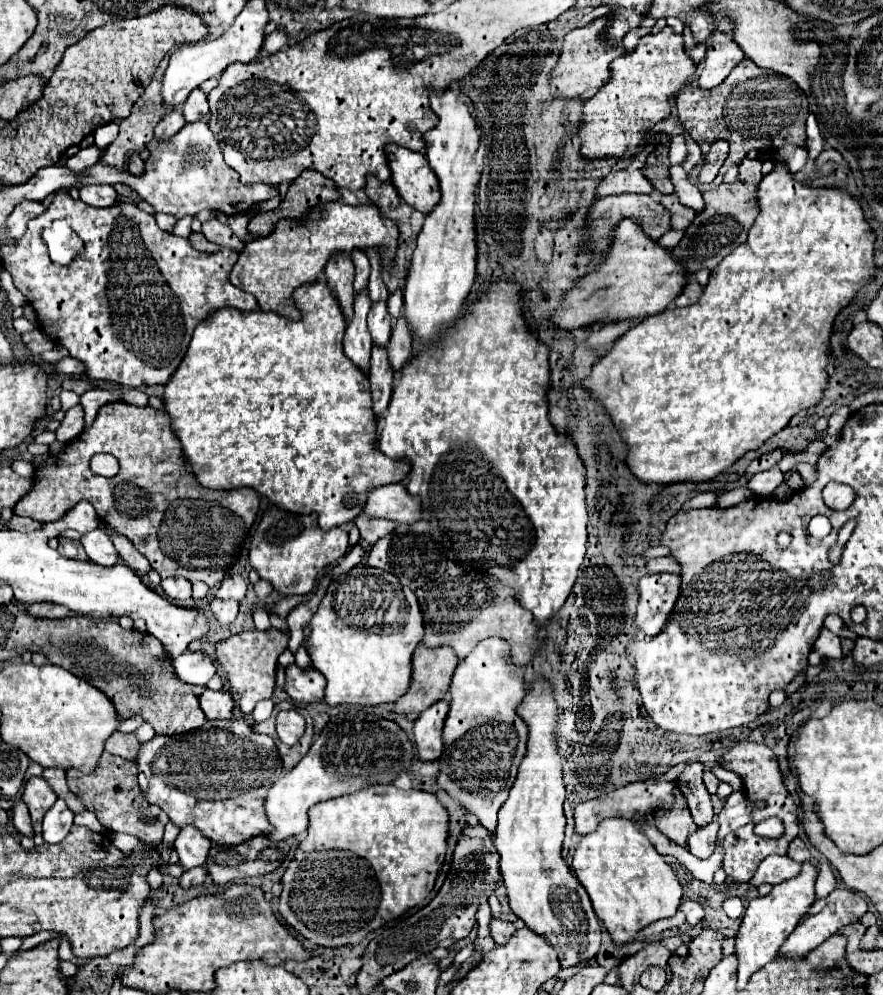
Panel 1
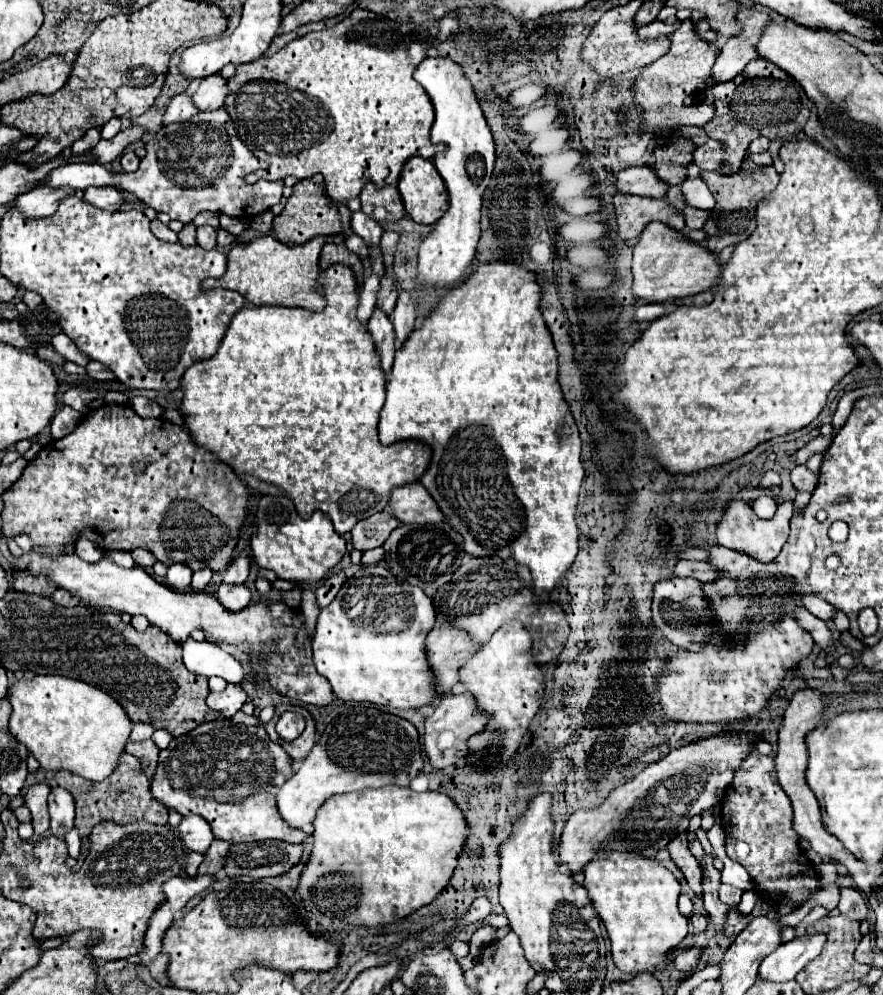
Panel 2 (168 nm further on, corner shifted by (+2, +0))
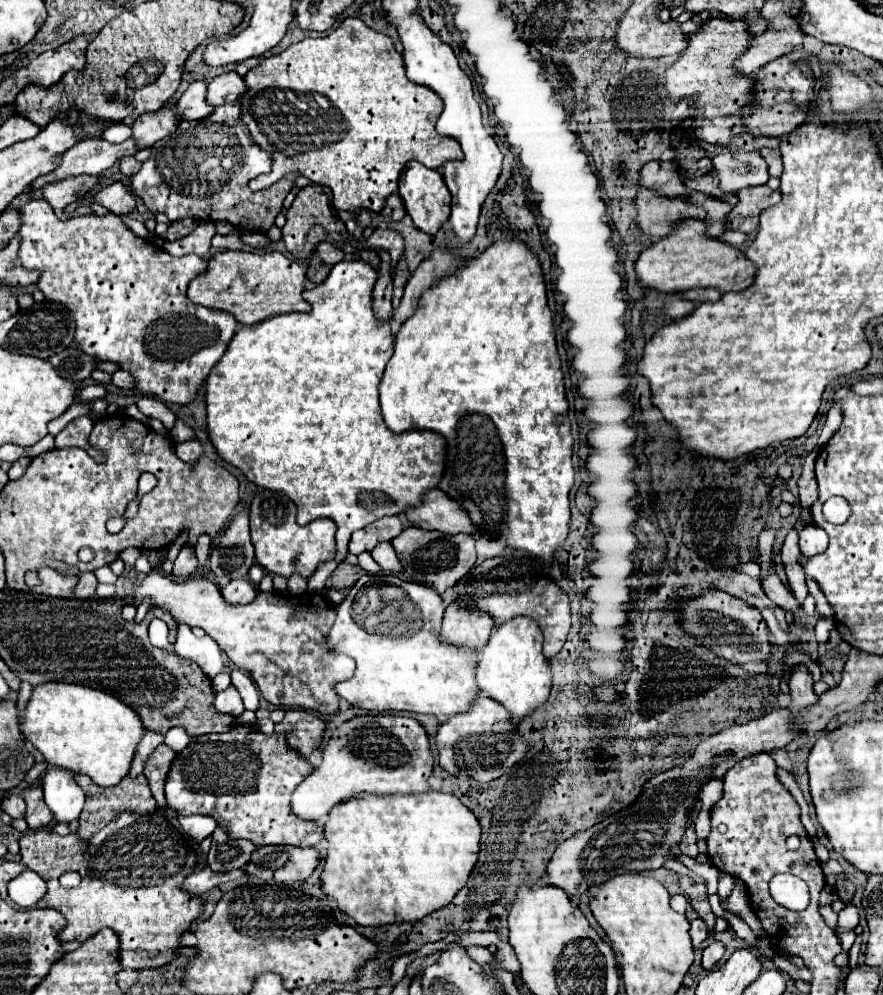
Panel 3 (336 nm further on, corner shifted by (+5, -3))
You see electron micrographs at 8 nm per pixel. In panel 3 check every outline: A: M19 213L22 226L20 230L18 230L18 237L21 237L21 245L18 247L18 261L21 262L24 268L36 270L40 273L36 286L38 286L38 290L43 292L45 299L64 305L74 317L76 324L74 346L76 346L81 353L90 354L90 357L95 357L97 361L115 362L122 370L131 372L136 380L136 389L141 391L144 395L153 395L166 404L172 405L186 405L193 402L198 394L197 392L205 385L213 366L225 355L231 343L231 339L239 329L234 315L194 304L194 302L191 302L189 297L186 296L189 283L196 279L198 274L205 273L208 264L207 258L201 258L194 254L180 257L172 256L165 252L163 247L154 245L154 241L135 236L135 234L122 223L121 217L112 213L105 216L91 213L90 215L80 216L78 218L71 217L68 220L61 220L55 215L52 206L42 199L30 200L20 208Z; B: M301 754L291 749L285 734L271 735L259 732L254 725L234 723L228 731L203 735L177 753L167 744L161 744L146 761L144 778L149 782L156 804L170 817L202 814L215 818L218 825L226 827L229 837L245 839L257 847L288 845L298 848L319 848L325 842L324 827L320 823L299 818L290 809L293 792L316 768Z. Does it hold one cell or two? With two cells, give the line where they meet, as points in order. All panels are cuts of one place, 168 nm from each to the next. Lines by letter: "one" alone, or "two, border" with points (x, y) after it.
A: one
B: two, border (178, 753), (171, 761), (163, 784), (165, 802), (177, 815)

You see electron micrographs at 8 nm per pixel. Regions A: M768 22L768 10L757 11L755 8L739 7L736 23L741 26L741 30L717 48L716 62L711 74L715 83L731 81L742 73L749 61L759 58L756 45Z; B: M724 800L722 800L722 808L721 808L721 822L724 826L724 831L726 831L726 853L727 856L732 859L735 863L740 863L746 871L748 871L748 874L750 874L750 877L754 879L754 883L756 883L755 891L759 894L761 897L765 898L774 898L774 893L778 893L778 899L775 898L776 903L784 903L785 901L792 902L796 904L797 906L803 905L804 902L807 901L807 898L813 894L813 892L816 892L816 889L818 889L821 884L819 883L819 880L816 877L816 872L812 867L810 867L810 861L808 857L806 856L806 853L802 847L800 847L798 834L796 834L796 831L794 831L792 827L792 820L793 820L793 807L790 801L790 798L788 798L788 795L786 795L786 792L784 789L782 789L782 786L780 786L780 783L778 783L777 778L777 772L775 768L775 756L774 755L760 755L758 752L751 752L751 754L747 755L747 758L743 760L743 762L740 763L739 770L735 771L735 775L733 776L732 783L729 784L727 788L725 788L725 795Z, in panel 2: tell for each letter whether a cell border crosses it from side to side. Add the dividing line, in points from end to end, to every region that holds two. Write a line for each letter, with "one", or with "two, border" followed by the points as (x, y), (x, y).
A: one
B: one

